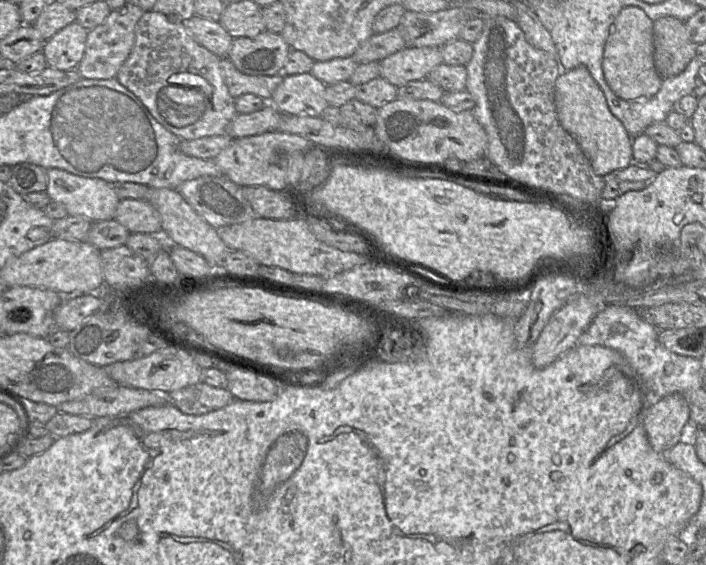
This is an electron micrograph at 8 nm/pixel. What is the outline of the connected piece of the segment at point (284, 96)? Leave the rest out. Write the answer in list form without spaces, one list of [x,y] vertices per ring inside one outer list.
[[[310,72],[286,75],[274,90],[269,104],[282,114],[319,117],[328,106],[326,86]]]

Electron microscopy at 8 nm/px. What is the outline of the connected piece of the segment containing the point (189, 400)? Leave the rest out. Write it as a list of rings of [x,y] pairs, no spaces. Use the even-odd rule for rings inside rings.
[[[203,382],[181,388],[168,395],[170,403],[182,413],[189,415],[206,414],[235,400],[227,388],[215,388]]]

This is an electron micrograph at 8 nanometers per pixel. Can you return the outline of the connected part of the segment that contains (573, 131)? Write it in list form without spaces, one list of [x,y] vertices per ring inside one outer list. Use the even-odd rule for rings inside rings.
[[[584,65],[562,71],[554,85],[554,104],[563,129],[575,138],[596,175],[604,176],[632,164],[632,137],[609,110],[599,85]]]

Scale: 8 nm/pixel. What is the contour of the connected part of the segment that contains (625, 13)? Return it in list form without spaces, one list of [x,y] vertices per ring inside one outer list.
[[[636,6],[621,9],[610,26],[602,68],[611,90],[624,100],[645,100],[654,96],[660,89],[663,78],[654,64],[653,21]]]

